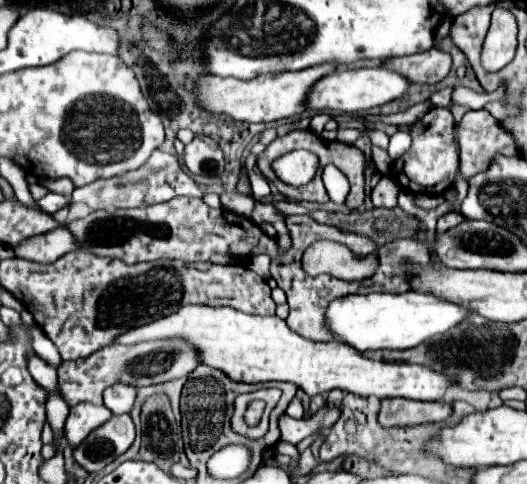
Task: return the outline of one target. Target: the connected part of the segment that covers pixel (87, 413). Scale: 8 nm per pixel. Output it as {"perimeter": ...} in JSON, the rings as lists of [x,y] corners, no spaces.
{"perimeter":[[[84,402],[84,404],[70,408],[66,428],[64,428],[68,446],[72,450],[76,446],[80,446],[80,442],[84,442],[84,438],[88,438],[88,434],[92,430],[96,430],[96,426],[102,426],[104,422],[108,422],[108,418],[112,418],[112,412],[106,406],[96,406],[96,404]]]}

